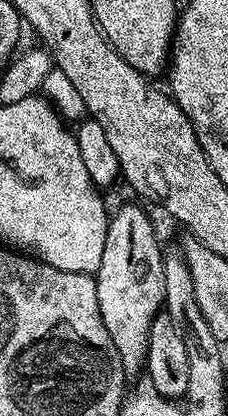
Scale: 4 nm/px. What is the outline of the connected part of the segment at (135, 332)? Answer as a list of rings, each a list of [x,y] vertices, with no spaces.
[[[124,206],[109,217],[106,248],[102,248],[102,264],[94,277],[102,324],[106,324],[106,332],[110,332],[114,348],[118,348],[122,368],[126,372],[143,371],[150,324],[154,324],[164,306],[164,254],[156,239],[156,230],[142,207]]]

